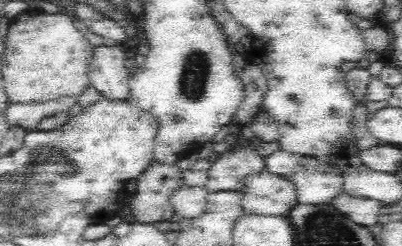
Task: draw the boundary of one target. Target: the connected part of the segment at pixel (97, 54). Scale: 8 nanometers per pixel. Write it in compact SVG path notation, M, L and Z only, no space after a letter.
M120 42L94 46L92 51L88 62L89 83L102 96L127 99L133 71L126 68L126 59L131 52Z

